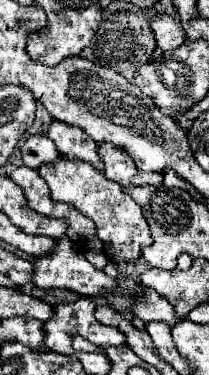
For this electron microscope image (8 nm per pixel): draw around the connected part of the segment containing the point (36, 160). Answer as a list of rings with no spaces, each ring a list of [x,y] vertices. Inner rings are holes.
[[[33,134],[27,138],[27,142],[21,148],[23,164],[29,168],[39,168],[43,162],[53,162],[59,156],[53,142],[43,134]]]

